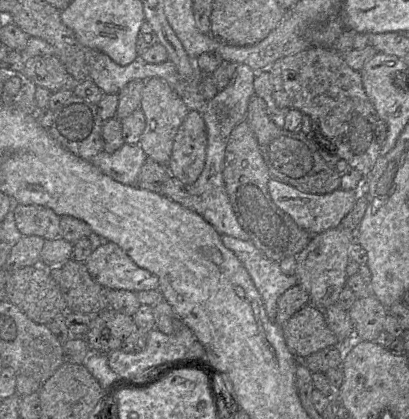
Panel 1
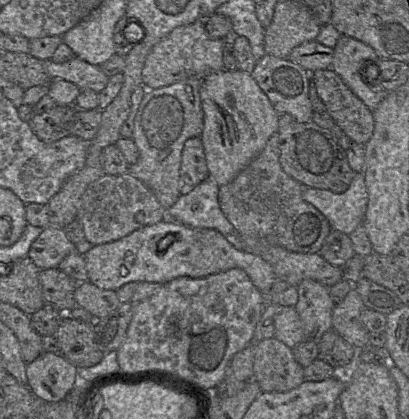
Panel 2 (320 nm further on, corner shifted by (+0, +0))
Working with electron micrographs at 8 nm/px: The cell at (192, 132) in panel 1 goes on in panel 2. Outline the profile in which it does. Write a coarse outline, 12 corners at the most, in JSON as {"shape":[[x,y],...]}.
{"shape":[[200,137],[185,141],[179,193],[187,195],[208,177]]}

